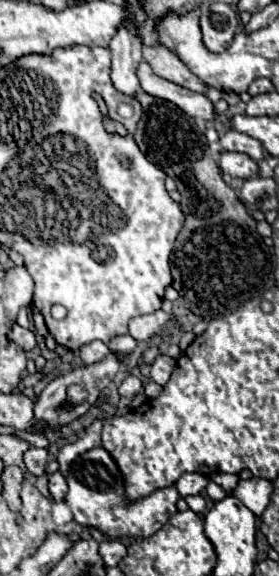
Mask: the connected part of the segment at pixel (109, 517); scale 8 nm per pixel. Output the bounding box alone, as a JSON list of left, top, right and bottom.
[65,448,181,538]

